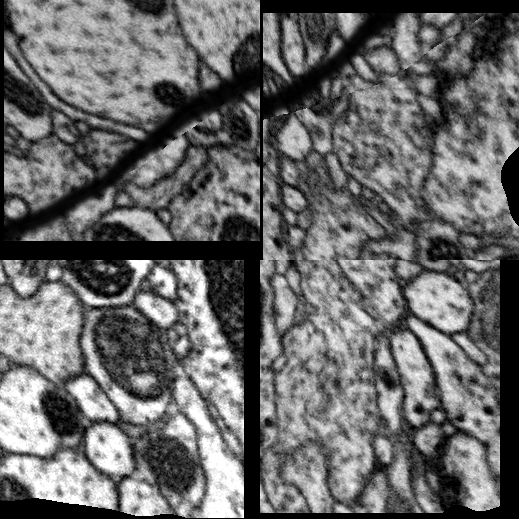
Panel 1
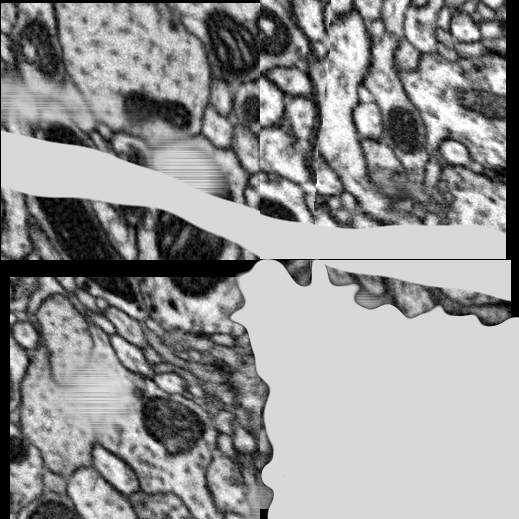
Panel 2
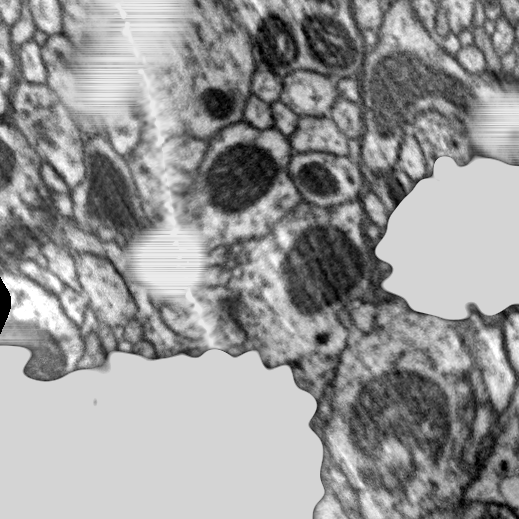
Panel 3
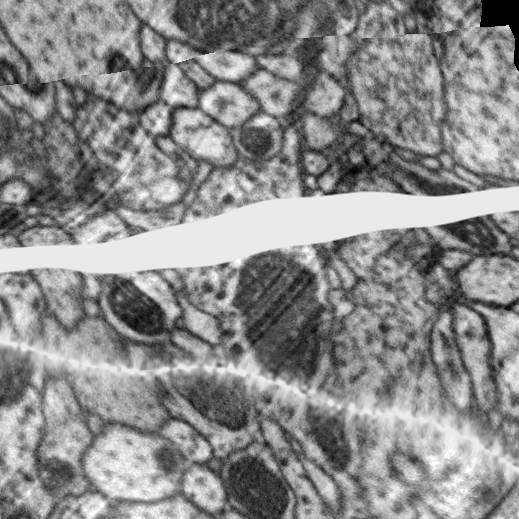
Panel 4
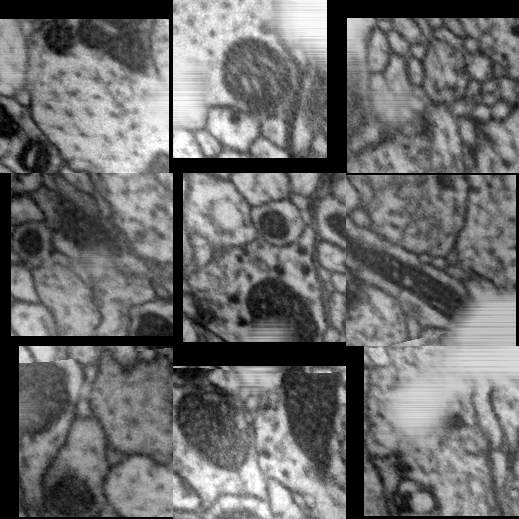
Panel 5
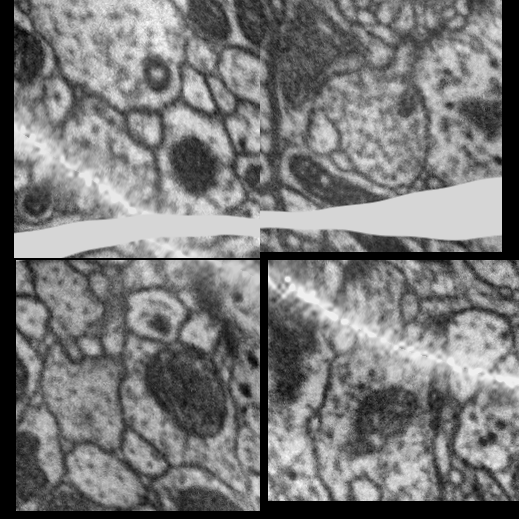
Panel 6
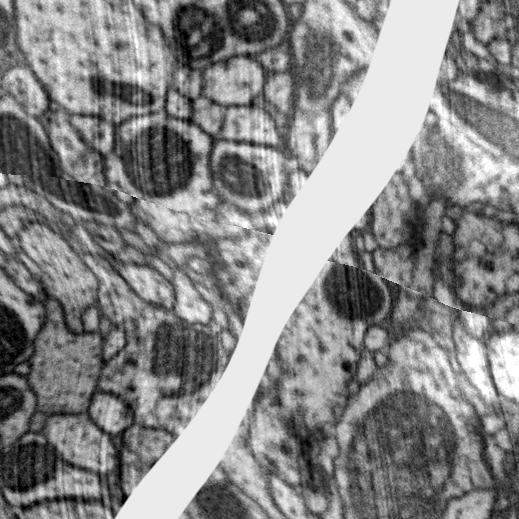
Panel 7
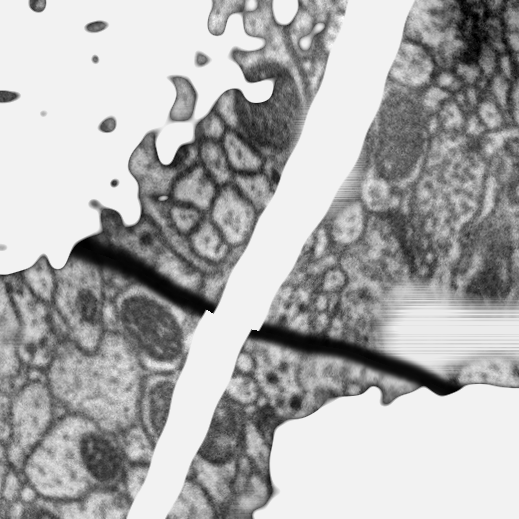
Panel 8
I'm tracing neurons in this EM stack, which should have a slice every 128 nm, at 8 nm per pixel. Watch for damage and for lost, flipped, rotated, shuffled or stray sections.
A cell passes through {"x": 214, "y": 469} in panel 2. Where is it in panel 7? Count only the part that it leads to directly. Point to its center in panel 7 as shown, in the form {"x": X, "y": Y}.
{"x": 321, "y": 312}

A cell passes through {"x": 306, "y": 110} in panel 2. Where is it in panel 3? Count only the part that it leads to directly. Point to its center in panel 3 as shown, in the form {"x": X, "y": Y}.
{"x": 347, "y": 114}

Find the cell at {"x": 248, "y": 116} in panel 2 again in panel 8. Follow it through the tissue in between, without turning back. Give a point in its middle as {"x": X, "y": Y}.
{"x": 240, "y": 157}

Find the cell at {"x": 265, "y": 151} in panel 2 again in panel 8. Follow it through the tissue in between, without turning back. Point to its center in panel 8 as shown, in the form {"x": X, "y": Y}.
{"x": 236, "y": 219}

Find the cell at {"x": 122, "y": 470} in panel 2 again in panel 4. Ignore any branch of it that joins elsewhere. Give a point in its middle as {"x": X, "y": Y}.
{"x": 197, "y": 449}

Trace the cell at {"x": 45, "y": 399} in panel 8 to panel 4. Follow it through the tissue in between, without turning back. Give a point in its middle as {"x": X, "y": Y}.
{"x": 66, "y": 438}

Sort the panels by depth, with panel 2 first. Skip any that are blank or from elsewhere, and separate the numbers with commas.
2, 7, 3, 6, 5, 4, 1, 8

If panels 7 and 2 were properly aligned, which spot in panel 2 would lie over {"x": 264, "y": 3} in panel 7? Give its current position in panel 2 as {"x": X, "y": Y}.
{"x": 289, "y": 27}

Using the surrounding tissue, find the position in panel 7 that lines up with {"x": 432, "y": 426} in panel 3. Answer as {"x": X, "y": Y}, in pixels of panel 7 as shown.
{"x": 438, "y": 439}

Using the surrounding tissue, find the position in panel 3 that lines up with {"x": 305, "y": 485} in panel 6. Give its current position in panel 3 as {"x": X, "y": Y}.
{"x": 330, "y": 460}

